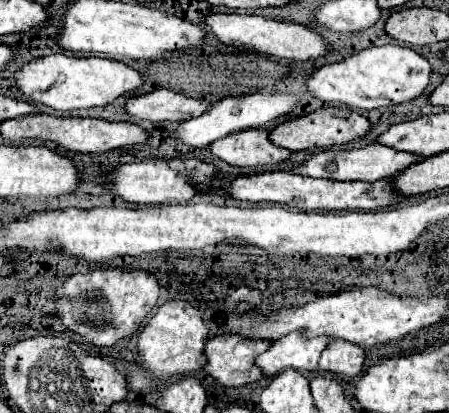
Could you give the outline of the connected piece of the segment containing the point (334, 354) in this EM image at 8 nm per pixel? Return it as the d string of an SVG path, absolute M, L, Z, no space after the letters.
M330 340L320 356L318 366L326 372L342 376L358 376L364 364L364 350L346 340Z

